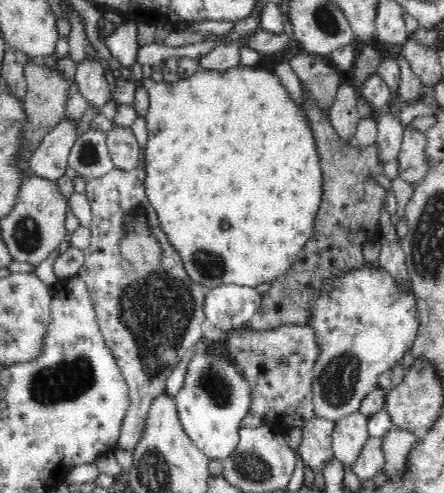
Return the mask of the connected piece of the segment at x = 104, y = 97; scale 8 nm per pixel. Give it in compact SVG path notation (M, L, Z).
M84 58L75 70L78 90L90 107L101 109L111 99L112 90L106 81L104 67L95 59Z

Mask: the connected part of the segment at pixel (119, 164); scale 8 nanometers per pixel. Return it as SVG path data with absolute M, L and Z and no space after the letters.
M113 126L106 136L114 166L120 170L134 170L139 163L140 146L136 142L132 129Z

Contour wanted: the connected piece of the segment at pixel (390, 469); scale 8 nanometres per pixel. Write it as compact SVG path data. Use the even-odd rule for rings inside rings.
M392 427L386 432L381 442L386 475L392 476L404 466L408 454L416 446L416 434Z

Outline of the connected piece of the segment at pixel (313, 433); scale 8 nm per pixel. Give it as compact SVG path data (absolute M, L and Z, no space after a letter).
M314 414L301 428L302 444L299 453L303 464L309 466L312 471L320 471L326 462L332 461L332 431L335 423L332 419L322 418Z

